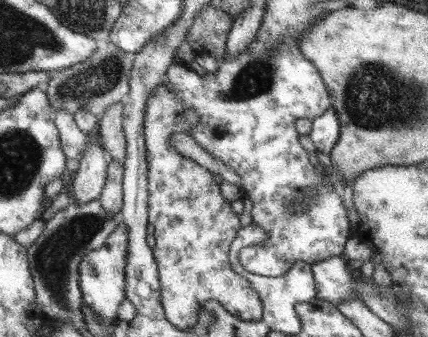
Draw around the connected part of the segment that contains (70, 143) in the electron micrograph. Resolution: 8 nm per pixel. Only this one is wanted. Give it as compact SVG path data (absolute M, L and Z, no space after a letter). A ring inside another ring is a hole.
M67 111L53 112L53 121L58 127L62 148L66 153L67 170L77 173L79 161L88 145L88 134L84 133Z

